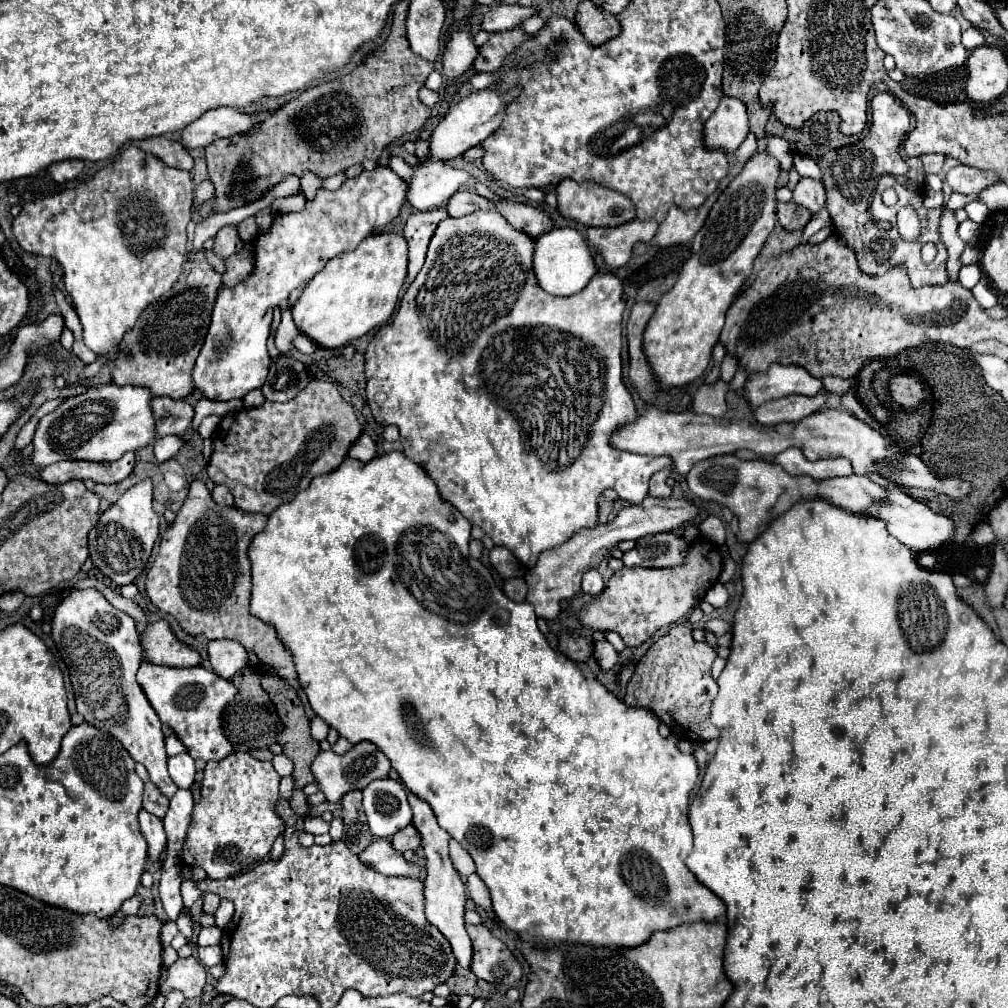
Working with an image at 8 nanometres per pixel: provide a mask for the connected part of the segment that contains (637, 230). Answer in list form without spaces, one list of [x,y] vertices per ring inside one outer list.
[[[635,219],[627,225],[619,227],[591,227],[587,231],[587,239],[597,251],[603,253],[605,263],[609,267],[621,267],[633,257],[633,249],[637,243],[649,243],[657,233],[659,223],[651,219]]]

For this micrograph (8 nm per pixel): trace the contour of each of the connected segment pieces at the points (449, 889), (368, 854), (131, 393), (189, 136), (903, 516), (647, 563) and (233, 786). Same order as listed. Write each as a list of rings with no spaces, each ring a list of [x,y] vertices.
[[[409,793],[409,805],[413,809],[413,825],[421,835],[421,847],[425,851],[425,915],[427,921],[431,925],[435,925],[445,939],[449,941],[457,965],[463,971],[471,969],[471,957],[473,957],[473,947],[471,947],[471,939],[467,935],[465,929],[465,903],[467,903],[467,895],[465,895],[465,885],[459,877],[459,873],[453,869],[453,863],[449,859],[449,851],[447,851],[447,841],[451,839],[449,833],[445,829],[439,827],[433,809],[427,805],[427,801],[423,801],[421,797],[415,797],[415,793]]]
[[[375,839],[363,853],[359,853],[359,859],[369,865],[371,869],[377,869],[383,875],[393,877],[415,877],[419,879],[421,867],[415,863],[409,863],[397,849],[393,849],[389,839]]]
[[[115,383],[89,387],[85,393],[65,399],[55,411],[47,413],[35,431],[35,451],[31,461],[39,467],[63,459],[115,461],[127,451],[137,451],[157,439],[155,417],[151,413],[151,391],[145,387],[119,387]]]
[[[233,107],[211,109],[203,117],[199,117],[197,121],[193,121],[191,125],[183,129],[181,143],[187,149],[195,149],[195,147],[207,147],[221,137],[233,137],[239,133],[247,133],[257,125],[255,117],[259,115],[261,111],[245,113]]]
[[[885,485],[887,493],[889,493],[889,503],[877,503],[877,505],[871,505],[865,515],[871,515],[871,517],[879,517],[887,523],[887,529],[889,533],[899,539],[903,545],[907,545],[909,549],[921,553],[921,551],[935,551],[935,549],[941,549],[945,545],[953,545],[955,543],[955,523],[953,519],[945,517],[945,515],[939,515],[939,513],[933,513],[927,505],[915,501],[913,497],[907,497],[905,493],[899,493],[895,489],[891,489],[891,485]]]
[[[669,531],[641,537],[635,543],[635,549],[623,555],[627,567],[673,567],[685,559],[689,547],[687,541]]]
[[[233,751],[223,761],[207,763],[201,781],[201,801],[193,809],[193,821],[181,851],[183,865],[199,865],[211,879],[227,879],[261,863],[277,837],[285,833],[285,821],[277,813],[279,775],[271,761],[259,761],[243,751]]]

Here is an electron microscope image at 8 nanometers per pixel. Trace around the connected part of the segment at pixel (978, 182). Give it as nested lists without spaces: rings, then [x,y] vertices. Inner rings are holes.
[[[957,165],[957,167],[949,169],[945,181],[953,191],[973,195],[973,193],[979,193],[981,189],[997,183],[997,175],[991,171],[977,171],[975,167]]]

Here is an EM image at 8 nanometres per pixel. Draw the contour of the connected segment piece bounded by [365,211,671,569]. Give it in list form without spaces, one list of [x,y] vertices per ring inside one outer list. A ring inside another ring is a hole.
[[[477,211],[461,219],[447,217],[439,223],[435,235],[431,237],[427,257],[419,277],[409,285],[401,299],[399,311],[393,321],[383,325],[365,351],[365,377],[367,377],[367,403],[371,407],[373,419],[379,425],[397,425],[401,429],[403,453],[425,465],[427,473],[435,479],[441,495],[451,501],[463,517],[471,523],[471,529],[481,527],[485,535],[491,537],[495,547],[505,547],[513,551],[525,569],[531,569],[539,553],[555,549],[569,541],[579,529],[591,529],[599,519],[599,497],[605,489],[615,489],[619,497],[627,497],[629,503],[641,503],[649,489],[649,479],[671,467],[671,457],[647,457],[629,451],[613,449],[611,437],[615,429],[625,423],[635,421],[637,411],[629,389],[622,377],[622,321],[627,307],[622,281],[611,273],[597,273],[589,287],[571,297],[551,297],[539,289],[533,273],[533,239],[525,233],[515,231],[497,211]],[[511,329],[551,329],[551,333],[511,333]]]

